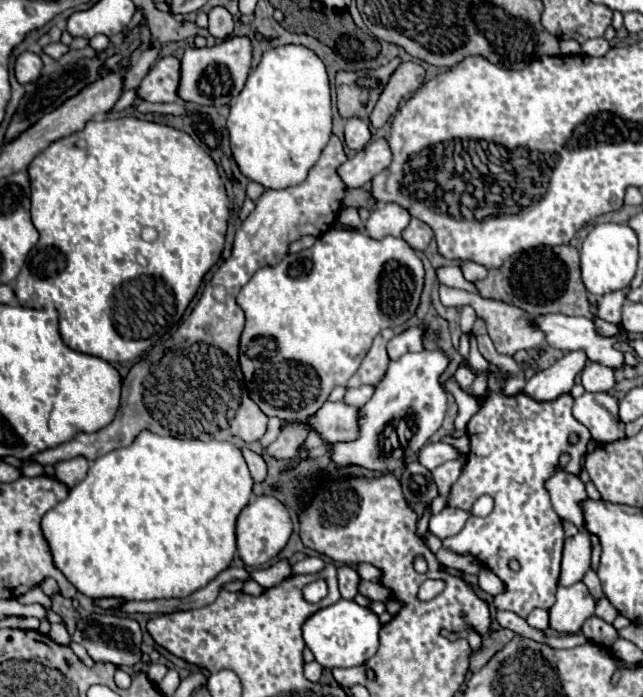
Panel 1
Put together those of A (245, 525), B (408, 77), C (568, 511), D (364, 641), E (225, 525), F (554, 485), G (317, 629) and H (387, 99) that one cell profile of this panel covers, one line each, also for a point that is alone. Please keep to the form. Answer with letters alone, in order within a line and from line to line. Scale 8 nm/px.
A
B H
C F
D G
E

